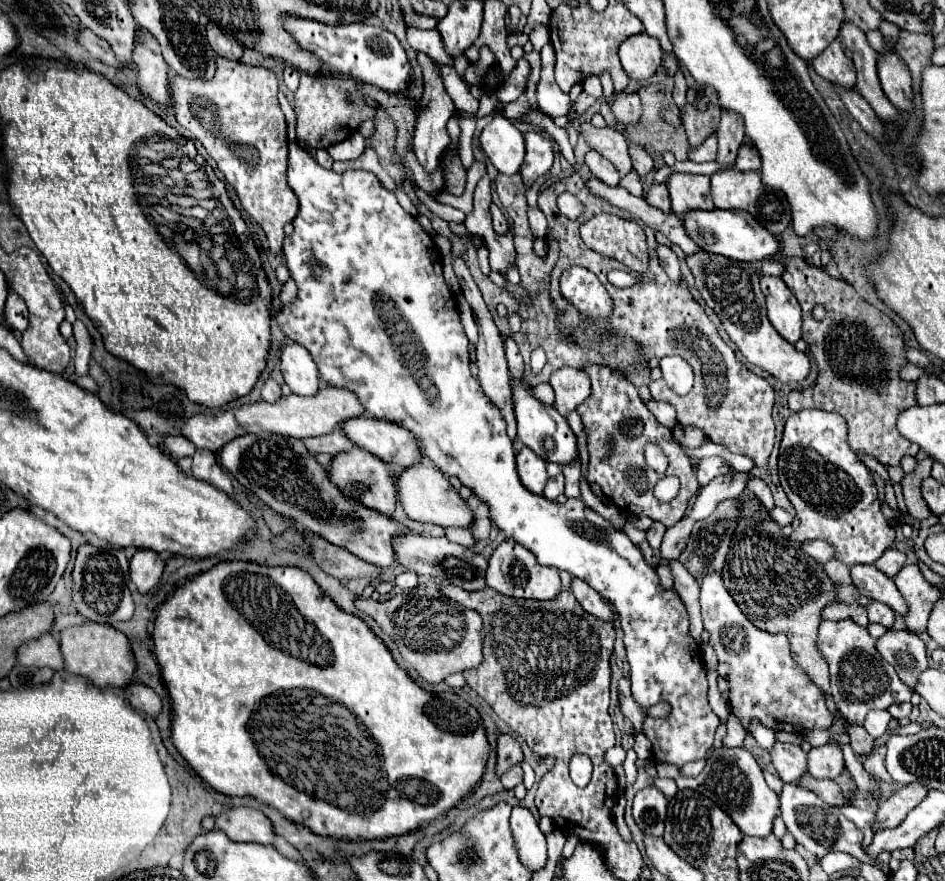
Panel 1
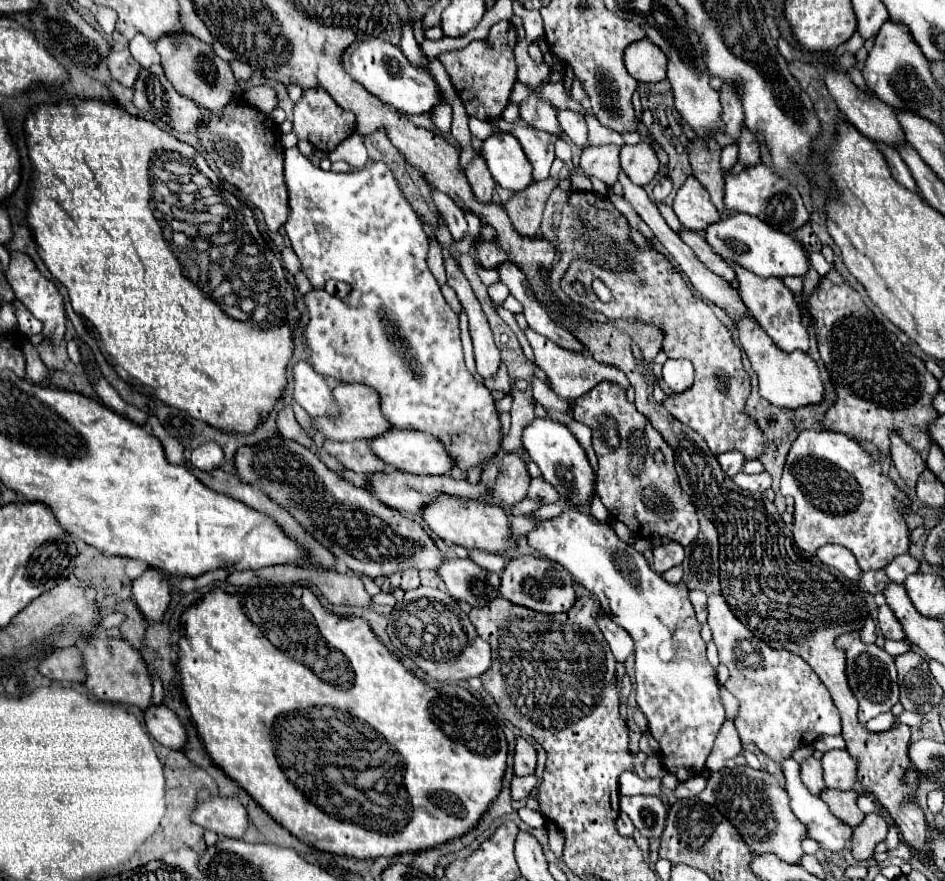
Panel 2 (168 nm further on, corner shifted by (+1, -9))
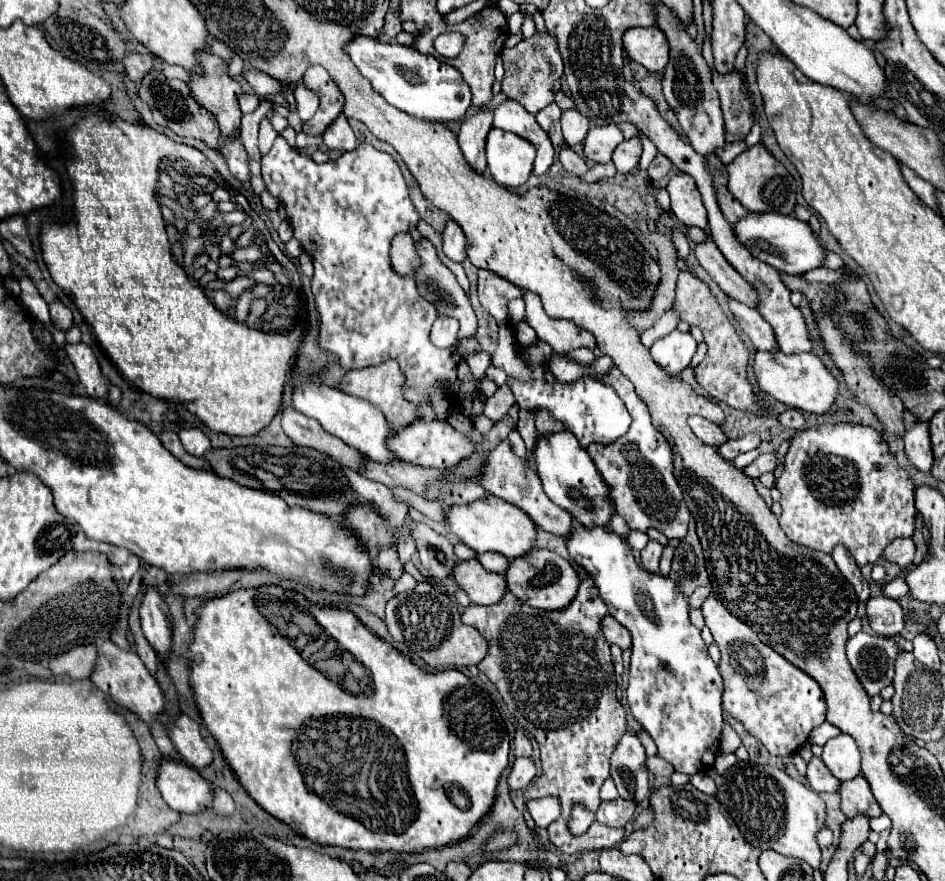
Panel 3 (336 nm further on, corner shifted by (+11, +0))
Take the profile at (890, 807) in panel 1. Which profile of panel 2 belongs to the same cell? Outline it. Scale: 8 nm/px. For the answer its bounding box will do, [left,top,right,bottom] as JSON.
[853,814,889,860]

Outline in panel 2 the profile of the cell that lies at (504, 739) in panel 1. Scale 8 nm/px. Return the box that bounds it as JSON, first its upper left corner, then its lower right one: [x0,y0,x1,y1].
[513,738,537,776]

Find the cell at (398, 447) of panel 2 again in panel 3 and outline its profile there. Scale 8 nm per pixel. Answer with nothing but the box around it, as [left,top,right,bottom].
[389,421,477,469]

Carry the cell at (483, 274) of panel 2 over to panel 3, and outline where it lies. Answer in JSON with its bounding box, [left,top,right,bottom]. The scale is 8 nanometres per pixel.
[479,269,523,319]

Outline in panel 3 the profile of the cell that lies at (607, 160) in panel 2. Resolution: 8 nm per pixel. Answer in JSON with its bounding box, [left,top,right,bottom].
[583,125,623,163]

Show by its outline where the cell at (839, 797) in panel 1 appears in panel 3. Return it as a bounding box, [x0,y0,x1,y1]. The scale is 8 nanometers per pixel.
[839,775,881,819]

